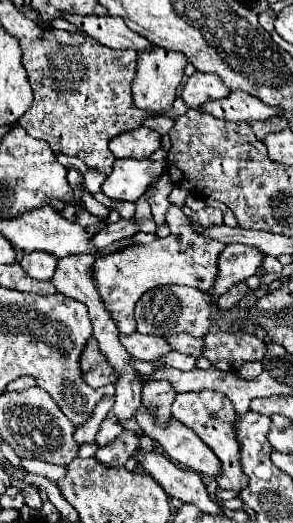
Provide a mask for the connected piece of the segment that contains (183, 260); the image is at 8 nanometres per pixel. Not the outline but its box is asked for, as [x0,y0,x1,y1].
[94,204,224,334]

